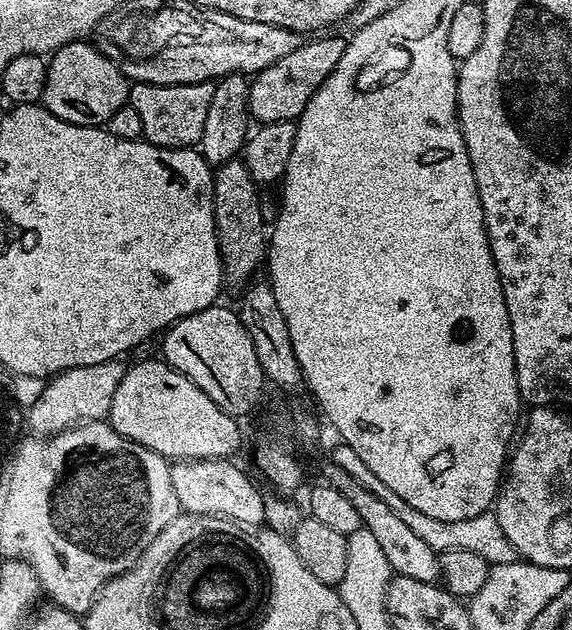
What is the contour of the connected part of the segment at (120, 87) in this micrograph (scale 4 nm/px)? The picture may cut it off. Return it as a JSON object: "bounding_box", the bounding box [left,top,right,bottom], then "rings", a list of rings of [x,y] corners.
{"bounding_box":[43,39,130,128],"rings":[[[83,39],[64,44],[51,53],[44,87],[43,107],[71,124],[98,128],[107,125],[110,114],[128,103],[130,81],[109,56],[103,56],[95,43]]]}

